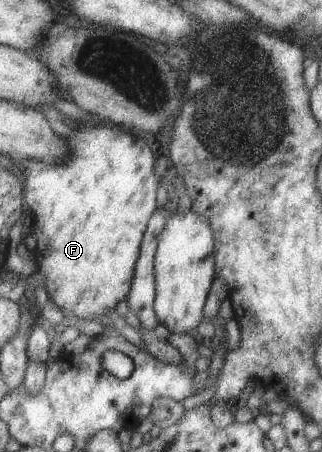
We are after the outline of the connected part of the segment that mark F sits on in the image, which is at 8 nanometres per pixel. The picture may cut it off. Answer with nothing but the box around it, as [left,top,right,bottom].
[21,124,160,319]

